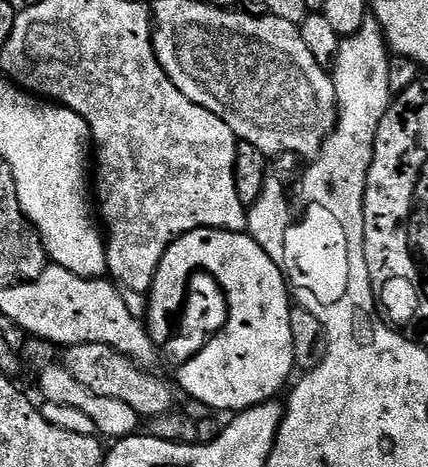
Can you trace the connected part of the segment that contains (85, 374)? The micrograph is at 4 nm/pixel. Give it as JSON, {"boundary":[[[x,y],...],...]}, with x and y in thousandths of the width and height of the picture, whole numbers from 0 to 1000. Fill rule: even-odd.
{"boundary":[[[194,734],[164,739],[150,749],[147,779],[166,794],[203,837],[241,854],[278,854],[278,863],[297,863],[322,895],[346,897],[362,889],[381,889],[407,874],[407,827],[393,814],[364,807],[341,784],[322,782],[297,760],[287,760],[269,743],[250,743],[241,734]]]}

